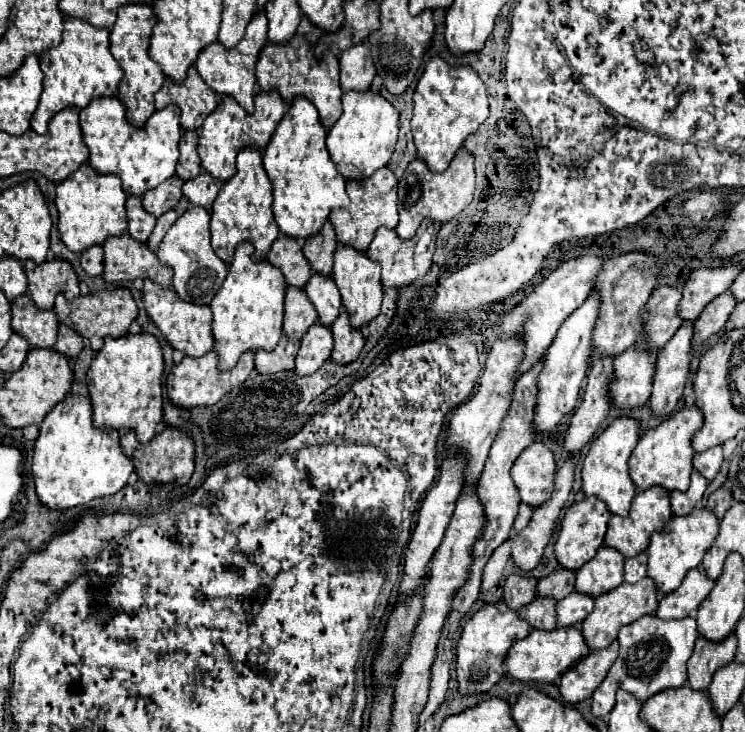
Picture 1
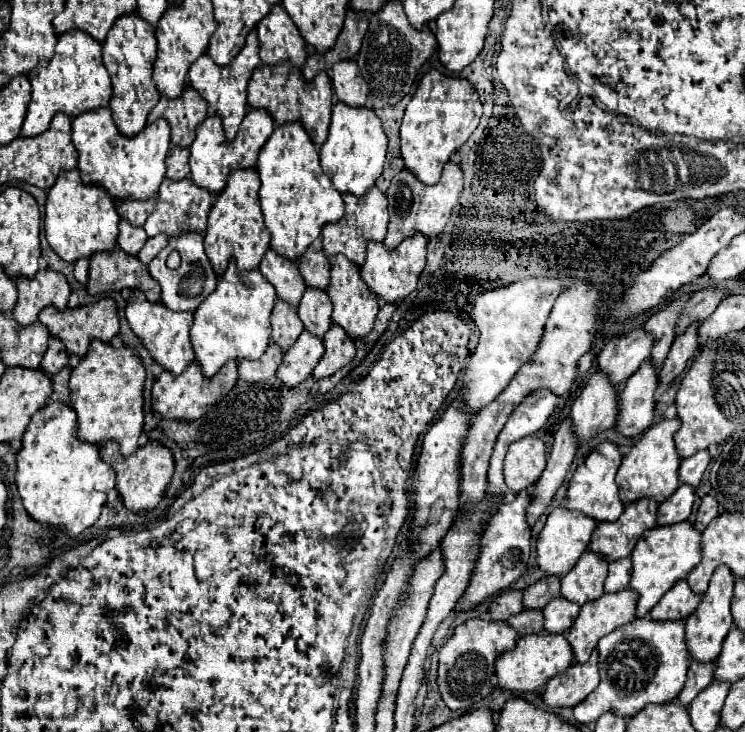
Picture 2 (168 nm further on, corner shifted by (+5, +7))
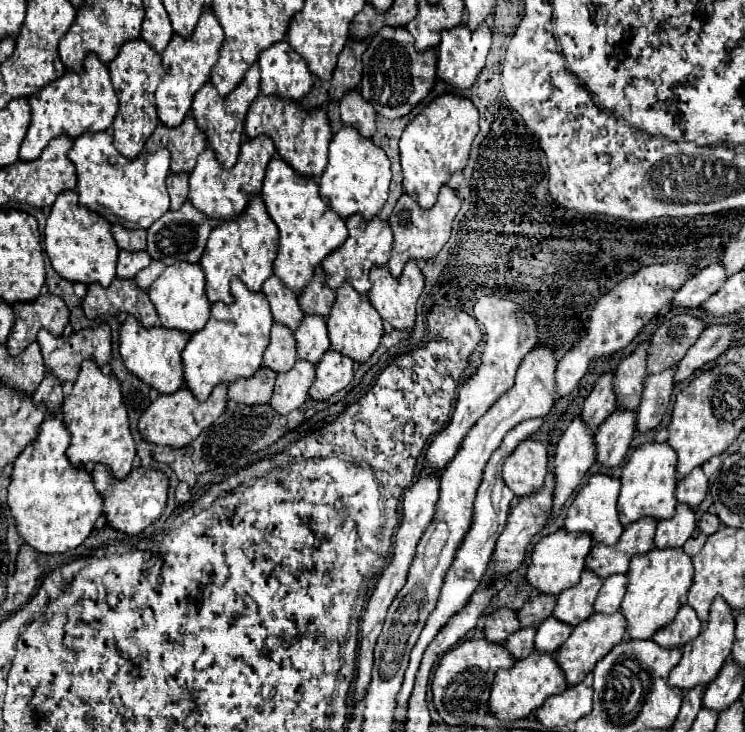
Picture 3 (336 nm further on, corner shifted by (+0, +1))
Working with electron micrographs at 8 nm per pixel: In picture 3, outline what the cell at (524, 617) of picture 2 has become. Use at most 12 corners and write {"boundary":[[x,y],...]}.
{"boundary":[[535,627],[509,635],[505,647],[523,659],[535,647]]}

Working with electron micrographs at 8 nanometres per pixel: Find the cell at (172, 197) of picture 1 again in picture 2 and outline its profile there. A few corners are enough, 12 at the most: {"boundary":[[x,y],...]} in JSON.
{"boundary":[[158,199],[122,203],[118,215],[134,227],[144,227]]}

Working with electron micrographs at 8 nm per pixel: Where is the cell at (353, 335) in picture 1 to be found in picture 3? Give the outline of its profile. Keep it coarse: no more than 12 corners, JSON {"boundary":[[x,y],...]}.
{"boundary":[[333,349],[317,363],[309,389],[325,401],[353,379],[353,361]]}

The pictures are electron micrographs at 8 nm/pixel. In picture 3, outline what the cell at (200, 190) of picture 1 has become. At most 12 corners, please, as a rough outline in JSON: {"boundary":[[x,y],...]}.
{"boundary":[[185,201],[147,229],[147,253],[197,263],[211,219]]}

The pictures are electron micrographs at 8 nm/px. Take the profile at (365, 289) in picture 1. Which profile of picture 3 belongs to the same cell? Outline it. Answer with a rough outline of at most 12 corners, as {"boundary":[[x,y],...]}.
{"boundary":[[349,285],[329,313],[331,349],[371,357],[383,321]]}

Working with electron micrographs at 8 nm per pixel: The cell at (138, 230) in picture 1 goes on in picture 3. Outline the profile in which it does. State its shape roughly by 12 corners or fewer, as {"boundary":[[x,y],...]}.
{"boundary":[[119,253],[117,277],[133,279],[151,261],[149,253]]}

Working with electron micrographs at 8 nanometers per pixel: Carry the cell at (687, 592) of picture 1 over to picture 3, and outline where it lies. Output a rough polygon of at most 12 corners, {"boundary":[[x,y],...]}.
{"boundary":[[681,605],[677,617],[651,639],[661,647],[683,647],[701,621]]}

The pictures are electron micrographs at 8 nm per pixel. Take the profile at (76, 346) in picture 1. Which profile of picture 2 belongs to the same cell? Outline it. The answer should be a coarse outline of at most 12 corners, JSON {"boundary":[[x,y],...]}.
{"boundary":[[50,339],[42,371],[58,373],[68,363],[64,345]]}

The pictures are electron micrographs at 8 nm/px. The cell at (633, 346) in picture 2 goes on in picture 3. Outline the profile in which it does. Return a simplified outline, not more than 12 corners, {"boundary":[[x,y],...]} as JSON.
{"boundary":[[613,371],[599,377],[581,417],[597,427],[615,411]]}

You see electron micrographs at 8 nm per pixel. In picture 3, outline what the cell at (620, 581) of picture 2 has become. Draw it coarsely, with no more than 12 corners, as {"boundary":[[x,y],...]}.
{"boundary":[[617,573],[603,581],[595,611],[615,613],[625,597],[627,575]]}

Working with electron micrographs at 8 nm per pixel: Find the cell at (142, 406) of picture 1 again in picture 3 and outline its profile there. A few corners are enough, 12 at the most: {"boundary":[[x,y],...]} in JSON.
{"boundary":[[83,361],[63,401],[67,455],[129,475],[121,381]]}

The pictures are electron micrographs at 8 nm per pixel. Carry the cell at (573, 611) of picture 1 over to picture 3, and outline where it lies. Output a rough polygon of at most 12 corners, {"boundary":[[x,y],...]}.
{"boundary":[[549,617],[537,627],[535,649],[555,653],[571,625]]}

